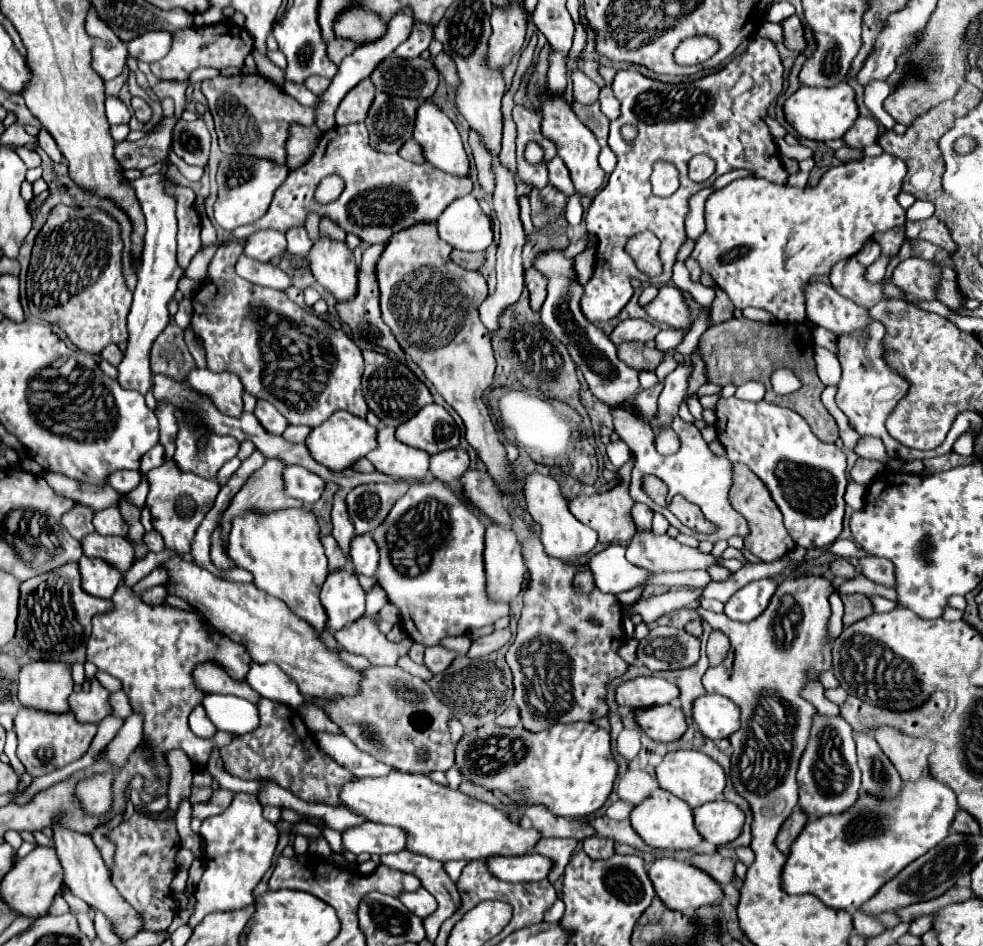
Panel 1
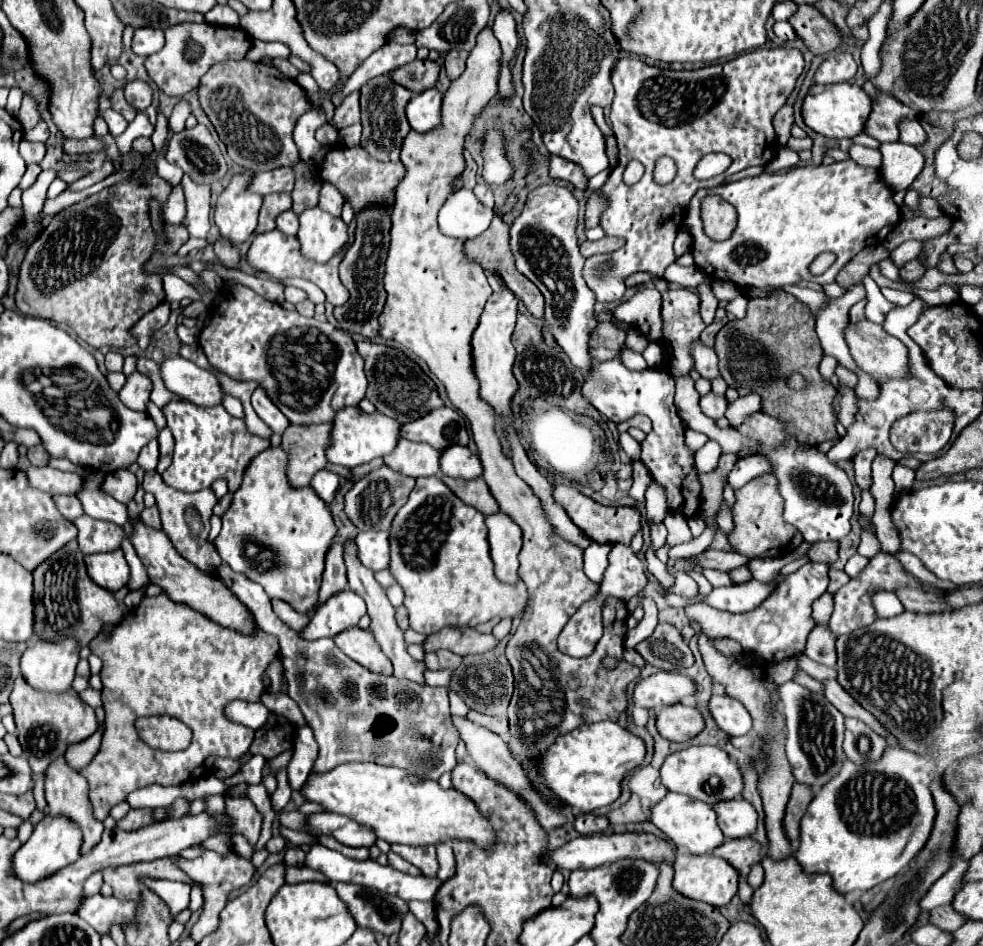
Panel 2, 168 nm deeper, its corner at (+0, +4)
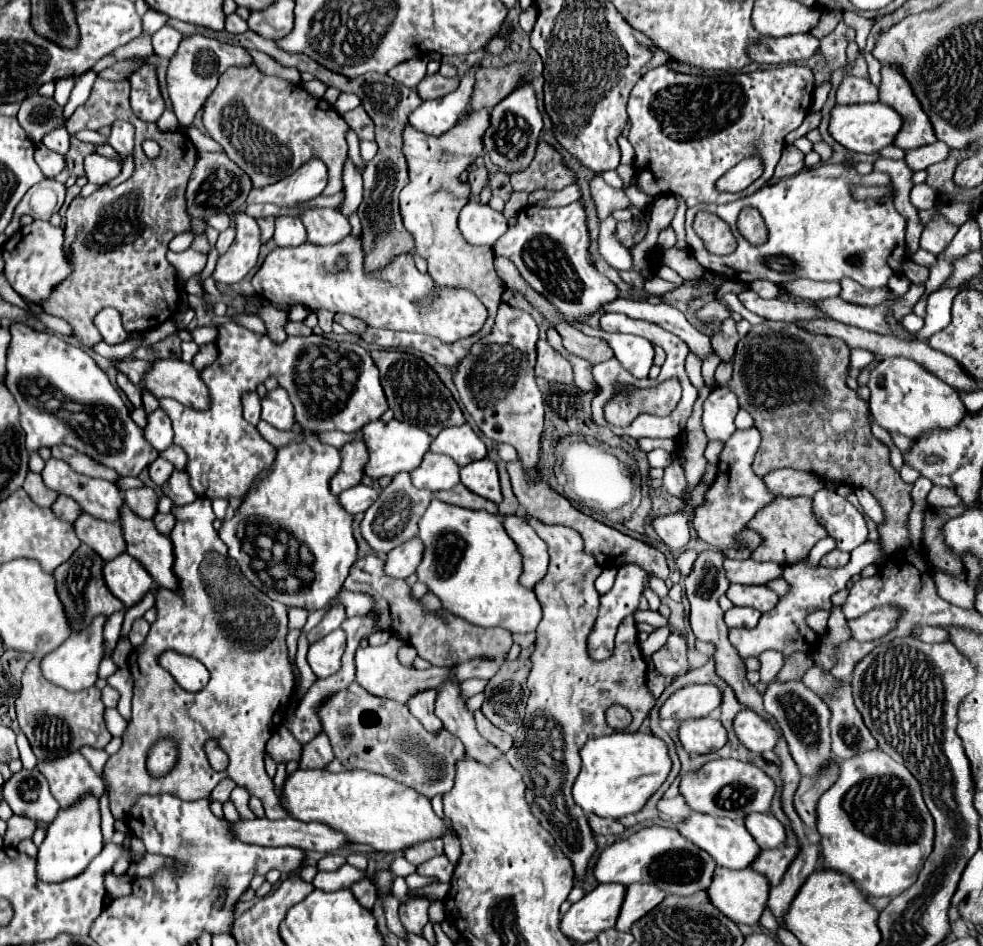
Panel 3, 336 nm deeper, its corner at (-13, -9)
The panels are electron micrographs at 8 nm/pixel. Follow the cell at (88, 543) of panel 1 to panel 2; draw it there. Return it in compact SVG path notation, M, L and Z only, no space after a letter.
M88 515L78 517L74 521L78 527L78 545L84 555L92 553L104 553L104 551L116 551L120 549L126 533L122 527L112 525L108 521L98 521Z

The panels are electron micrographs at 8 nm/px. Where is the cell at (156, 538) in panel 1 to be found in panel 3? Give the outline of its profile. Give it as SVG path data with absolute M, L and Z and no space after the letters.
M159 512L159 514L155 514L153 522L155 522L155 528L157 528L161 534L169 536L177 520L175 520L175 516L173 516L173 514L161 514L161 512Z

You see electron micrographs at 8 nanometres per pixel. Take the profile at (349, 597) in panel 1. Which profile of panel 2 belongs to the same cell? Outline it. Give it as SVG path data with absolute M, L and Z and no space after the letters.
M344 589L344 593L334 593L324 605L316 609L316 615L300 635L304 639L336 637L340 631L356 627L362 615L366 615L364 599L360 599L350 589Z

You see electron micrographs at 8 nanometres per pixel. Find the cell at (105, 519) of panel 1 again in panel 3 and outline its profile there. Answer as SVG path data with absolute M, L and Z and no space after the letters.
M51 458L45 462L45 468L41 472L43 476L43 482L49 490L57 492L57 494L65 494L69 498L73 498L87 514L93 514L95 518L99 520L107 520L107 522L115 522L119 520L119 508L123 504L121 496L119 496L119 488L113 486L111 482L107 480L99 480L99 478L89 478L89 476L83 476L79 472L75 472L73 468L69 468L67 462L63 460L57 460L57 458Z

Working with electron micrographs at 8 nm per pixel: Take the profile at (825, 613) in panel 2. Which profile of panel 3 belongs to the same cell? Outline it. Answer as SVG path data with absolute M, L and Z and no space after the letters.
M815 610L815 612L807 614L805 622L807 622L807 626L809 626L811 630L815 630L815 632L819 634L821 628L827 626L827 618L829 618L829 612L827 612L827 610Z

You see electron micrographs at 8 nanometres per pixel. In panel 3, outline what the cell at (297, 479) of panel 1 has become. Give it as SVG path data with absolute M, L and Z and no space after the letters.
M359 484L359 486L353 486L345 492L341 492L339 500L349 514L359 514L359 512L365 512L377 500L377 494L379 494L379 490Z

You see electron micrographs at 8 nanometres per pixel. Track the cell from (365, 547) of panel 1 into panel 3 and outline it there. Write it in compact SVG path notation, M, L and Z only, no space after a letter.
M413 538L401 546L397 546L395 550L391 550L387 554L387 562L385 562L385 570L389 576L393 578L407 578L411 576L419 562L421 562L421 554L423 554L423 546L419 538Z

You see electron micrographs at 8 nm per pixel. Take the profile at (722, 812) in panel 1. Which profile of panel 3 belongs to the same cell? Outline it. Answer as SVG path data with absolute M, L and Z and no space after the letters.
M749 814L749 818L745 818L745 826L763 850L781 848L787 842L785 826L773 814Z

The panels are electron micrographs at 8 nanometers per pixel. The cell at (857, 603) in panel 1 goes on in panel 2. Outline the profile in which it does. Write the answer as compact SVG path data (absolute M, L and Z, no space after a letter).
M830 569L830 585L828 585L828 591L830 593L836 593L840 587L844 587L844 583L848 583L850 577L844 573L844 571L836 571L836 569Z

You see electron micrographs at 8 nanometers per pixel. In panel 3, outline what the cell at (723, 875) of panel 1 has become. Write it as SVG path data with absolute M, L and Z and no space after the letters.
M785 846L785 848L775 848L775 850L763 850L757 860L753 862L753 868L759 870L761 874L765 874L771 882L771 886L777 886L785 874L785 870L789 868L789 864L793 862L793 858L797 856L799 846Z

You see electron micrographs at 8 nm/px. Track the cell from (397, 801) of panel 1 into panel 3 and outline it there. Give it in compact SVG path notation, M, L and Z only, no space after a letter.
M297 768L295 772L287 774L279 794L279 802L281 802L281 808L295 820L323 822L333 830L345 834L345 838L349 838L351 842L367 844L373 850L383 850L383 852L405 850L413 844L425 842L429 838L441 838L445 832L451 832L451 822L435 816L435 812L431 810L429 798L417 794L409 786L401 786L399 782L393 782L389 778L383 778L379 774L371 774L365 770L333 774L329 770L319 770L319 768L313 768L313 770Z

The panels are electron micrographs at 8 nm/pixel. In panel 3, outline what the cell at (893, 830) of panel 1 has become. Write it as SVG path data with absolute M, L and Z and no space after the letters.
M867 750L865 754L855 754L853 758L845 758L841 760L841 766L839 766L839 780L819 798L817 802L817 828L819 828L819 834L821 834L821 856L823 856L823 862L825 862L825 868L829 870L837 870L837 872L843 872L847 874L849 878L853 880L859 880L863 892L867 896L897 896L901 894L903 890L907 890L909 886L915 884L917 880L917 874L921 870L921 864L925 862L925 858L931 854L931 848L933 848L933 836L935 836L935 824L933 824L933 818L931 818L931 812L927 810L925 802L923 802L923 796L921 796L921 786L919 782L915 780L915 776L899 762L895 762L893 758L889 758L883 750Z

